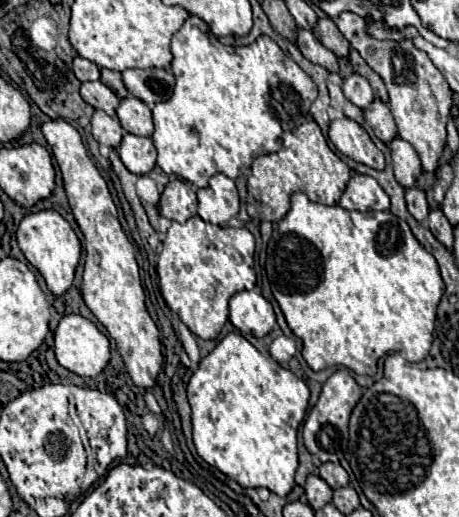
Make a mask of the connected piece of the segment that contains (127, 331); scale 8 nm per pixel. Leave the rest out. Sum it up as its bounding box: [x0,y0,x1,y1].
[41,119,163,389]

